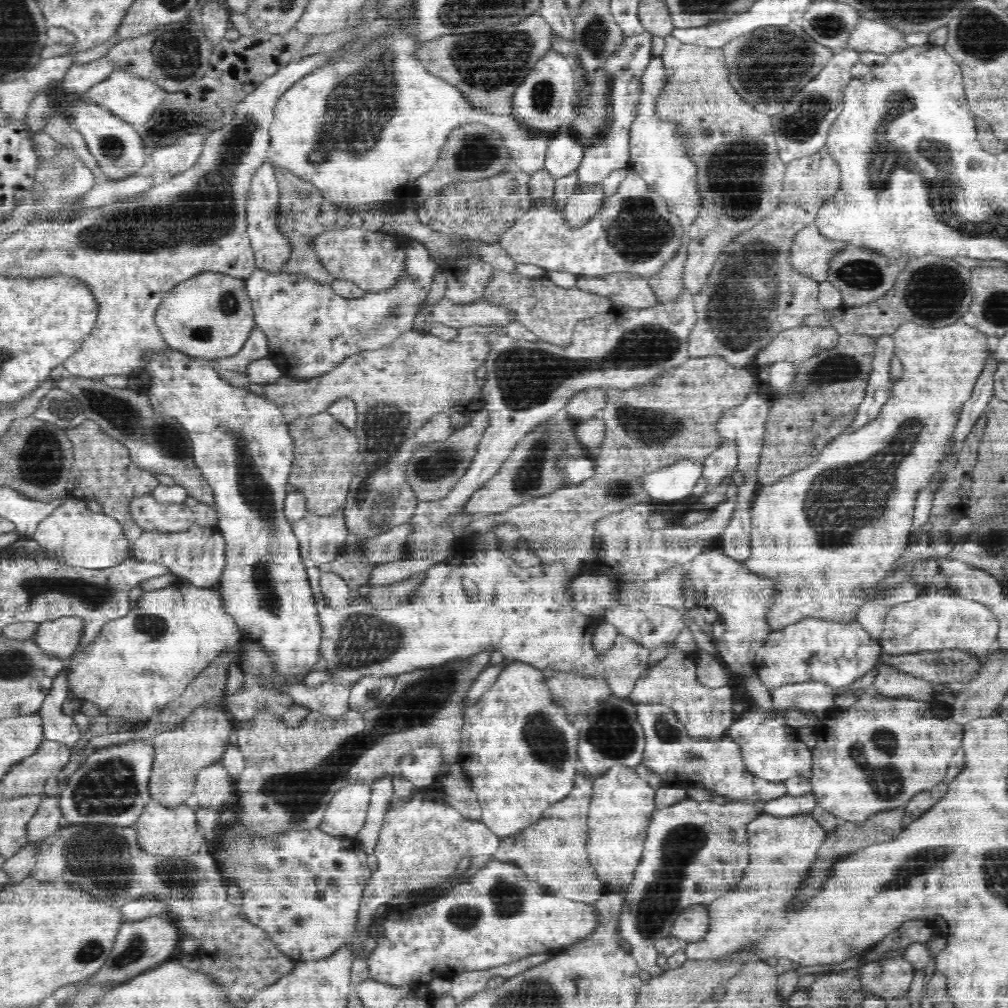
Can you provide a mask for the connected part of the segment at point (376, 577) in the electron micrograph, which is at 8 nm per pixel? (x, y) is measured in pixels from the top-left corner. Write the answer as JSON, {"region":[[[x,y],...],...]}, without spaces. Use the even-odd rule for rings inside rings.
{"region":[[[429,555],[398,559],[390,564],[384,564],[383,567],[376,567],[369,580],[369,585],[374,587],[388,584],[388,582],[396,582],[396,580],[406,580],[406,577],[412,572],[427,570],[436,563],[438,560],[434,560]]]}

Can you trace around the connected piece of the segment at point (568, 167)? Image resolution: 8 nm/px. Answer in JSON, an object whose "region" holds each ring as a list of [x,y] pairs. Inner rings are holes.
{"region":[[[565,128],[559,129],[550,139],[545,154],[545,168],[552,176],[560,178],[579,167],[584,150],[585,144],[578,137],[572,137]]]}

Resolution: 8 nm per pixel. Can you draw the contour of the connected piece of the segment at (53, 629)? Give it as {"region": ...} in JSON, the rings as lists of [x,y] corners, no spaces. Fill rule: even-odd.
{"region":[[[70,613],[40,623],[35,639],[39,646],[51,654],[70,658],[79,648],[86,628],[87,621],[82,616]]]}

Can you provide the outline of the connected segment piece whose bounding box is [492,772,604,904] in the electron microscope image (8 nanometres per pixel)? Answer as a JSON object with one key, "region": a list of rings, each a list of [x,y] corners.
{"region":[[[578,772],[568,796],[564,796],[559,803],[552,804],[536,824],[527,826],[519,833],[503,837],[492,859],[514,863],[525,872],[531,883],[540,885],[548,892],[563,894],[576,902],[595,904],[604,892],[589,866],[586,854],[587,818],[594,777],[588,772]]]}

